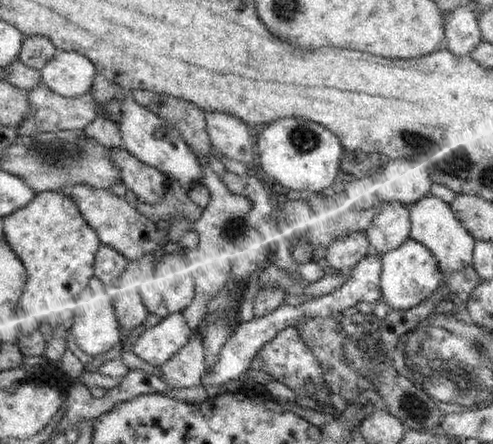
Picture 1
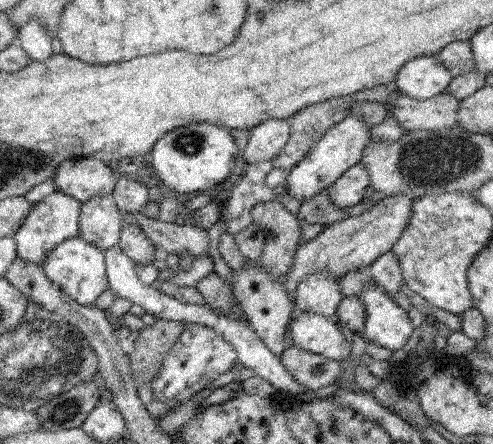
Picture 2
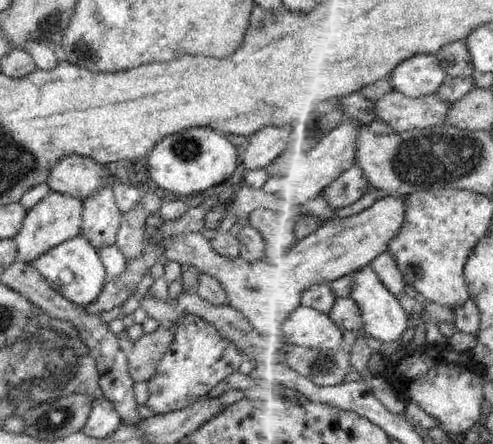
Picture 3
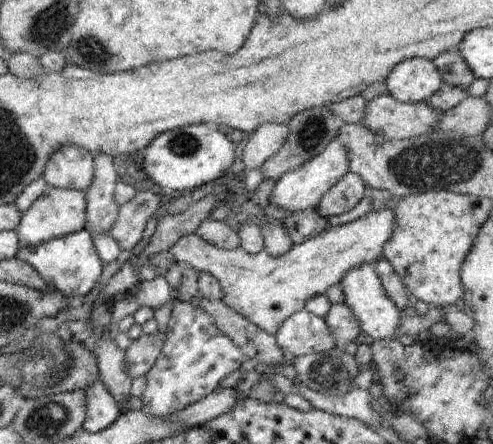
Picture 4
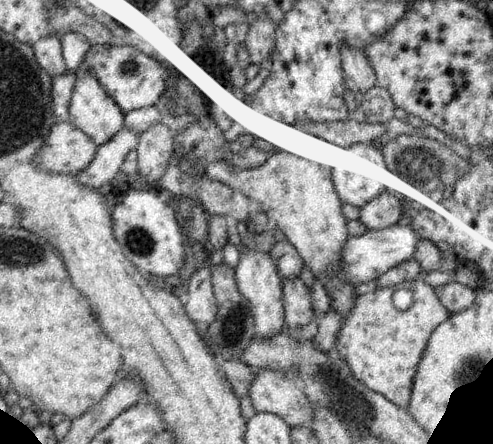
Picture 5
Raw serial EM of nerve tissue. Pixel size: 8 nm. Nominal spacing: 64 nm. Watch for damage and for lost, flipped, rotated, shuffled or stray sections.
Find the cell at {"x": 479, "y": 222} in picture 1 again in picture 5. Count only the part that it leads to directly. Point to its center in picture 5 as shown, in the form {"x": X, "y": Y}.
{"x": 48, "y": 50}

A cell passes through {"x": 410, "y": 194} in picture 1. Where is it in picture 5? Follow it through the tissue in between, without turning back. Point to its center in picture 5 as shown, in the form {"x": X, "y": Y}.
{"x": 66, "y": 149}

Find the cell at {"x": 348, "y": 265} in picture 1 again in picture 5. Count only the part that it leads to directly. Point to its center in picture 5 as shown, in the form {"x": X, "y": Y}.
{"x": 155, "y": 153}

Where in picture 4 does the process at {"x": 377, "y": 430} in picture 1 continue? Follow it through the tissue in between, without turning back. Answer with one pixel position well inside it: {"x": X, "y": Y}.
{"x": 100, "y": 407}

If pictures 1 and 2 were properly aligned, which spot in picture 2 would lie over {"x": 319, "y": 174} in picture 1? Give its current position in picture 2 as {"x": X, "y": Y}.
{"x": 177, "y": 175}

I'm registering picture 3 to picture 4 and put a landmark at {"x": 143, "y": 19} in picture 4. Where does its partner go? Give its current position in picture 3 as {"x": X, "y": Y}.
{"x": 143, "y": 23}

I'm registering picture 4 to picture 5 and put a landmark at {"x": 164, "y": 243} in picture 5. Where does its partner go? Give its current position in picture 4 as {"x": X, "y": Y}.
{"x": 199, "y": 161}

